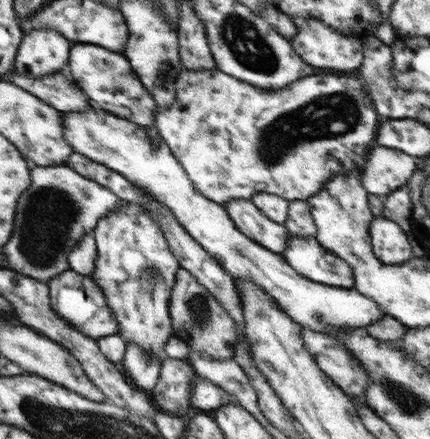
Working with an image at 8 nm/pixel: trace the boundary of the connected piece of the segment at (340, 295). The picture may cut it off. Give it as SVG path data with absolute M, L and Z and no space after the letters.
M96 106L82 112L58 114L62 121L63 139L73 153L111 168L125 176L135 187L149 193L158 203L165 205L187 235L202 245L203 252L216 259L232 278L246 279L261 287L301 328L331 334L343 327L365 328L387 315L379 310L374 300L352 287L333 287L305 279L282 255L267 251L267 248L242 235L221 205L212 203L195 190L183 172L182 164L153 124L140 126Z

